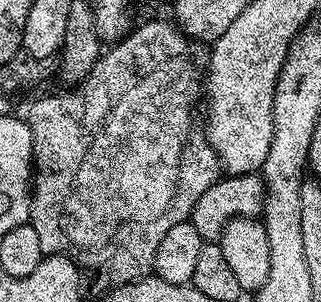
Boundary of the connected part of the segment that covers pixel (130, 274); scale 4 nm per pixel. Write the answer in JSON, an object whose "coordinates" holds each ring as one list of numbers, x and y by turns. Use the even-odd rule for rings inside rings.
{"coordinates":[[149,20,146,24,141,24,132,29,126,35,125,39,118,40,112,45,110,50,102,51,99,59,95,62,95,66,87,74,87,78,76,85,72,90,65,90,69,92,61,92,58,96,41,96,29,108,29,116,27,115,27,123,31,130,31,142,33,143,33,178,31,181,31,195,29,197,29,222,30,226,35,230,35,235,39,238,39,246,45,256,67,256,71,260,76,260,82,269,88,268,105,268,105,272,109,275,110,285,120,286,122,284,132,284,135,280,140,280,142,276,148,276,153,272,153,263,155,262,155,250,159,250,159,242,163,242,163,238,171,229,180,224,186,223,192,217,193,207,195,202,199,202,207,190,211,190,211,186,215,181,222,179,223,169,221,167,221,159,217,157,216,150,209,145,209,138,205,134,205,129,199,123,199,116,197,120,197,100,202,99,203,96,203,52,200,52,198,45,190,40,176,23,165,20]]}

